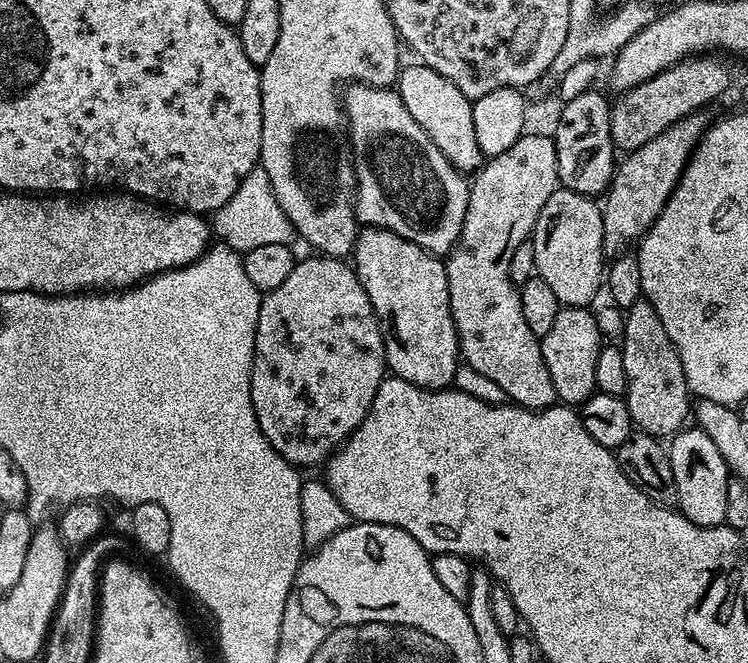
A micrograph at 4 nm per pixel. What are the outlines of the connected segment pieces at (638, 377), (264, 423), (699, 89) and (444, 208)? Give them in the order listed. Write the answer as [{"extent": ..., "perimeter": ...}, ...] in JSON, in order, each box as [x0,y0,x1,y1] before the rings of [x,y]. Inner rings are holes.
[{"extent":[622,298,690,438],"perimeter":[[[642,298],[634,302],[634,306],[627,308],[623,316],[622,362],[626,362],[626,382],[628,383],[626,403],[630,410],[630,418],[633,425],[641,432],[657,438],[671,438],[685,427],[684,419],[687,416],[689,419],[690,416],[690,393],[686,374],[682,370],[682,358],[678,358],[678,350],[670,334],[666,334],[666,326],[662,326],[662,318],[658,318],[658,310],[654,310],[650,301]]]},{"extent":[252,254,385,470],"perimeter":[[[312,254],[309,260],[301,259],[294,266],[294,270],[290,270],[290,278],[286,278],[286,282],[282,282],[282,286],[278,286],[261,299],[258,326],[256,327],[256,349],[252,359],[254,414],[258,418],[258,426],[266,438],[266,442],[270,442],[270,446],[274,446],[274,450],[278,450],[278,454],[282,454],[282,458],[286,458],[297,469],[305,470],[304,468],[312,468],[315,464],[323,465],[327,461],[328,457],[347,440],[349,434],[364,421],[366,414],[372,409],[374,394],[378,394],[378,386],[385,378],[384,334],[380,330],[380,319],[376,317],[374,306],[370,302],[362,282],[356,277],[355,267],[351,263],[334,256]]]},{"extent":[610,54,732,150],"perimeter":[[[701,54],[687,60],[680,60],[674,66],[654,74],[646,82],[634,86],[629,92],[619,97],[620,101],[612,104],[612,117],[610,118],[610,134],[612,142],[620,150],[631,150],[650,142],[650,138],[658,138],[662,130],[666,130],[674,122],[678,122],[684,116],[692,112],[707,109],[711,100],[716,100],[728,88],[732,80],[732,68],[727,64],[725,57],[720,54]]]},{"extent":[342,83,470,257],"perimeter":[[[349,83],[342,92],[342,111],[350,125],[350,148],[356,159],[354,203],[357,221],[364,226],[390,230],[422,246],[433,256],[447,257],[462,234],[462,222],[466,222],[470,184],[465,173],[455,168],[446,154],[430,142],[426,130],[422,130],[422,126],[414,122],[410,110],[406,110],[399,91],[391,87],[375,88],[372,84]]]}]

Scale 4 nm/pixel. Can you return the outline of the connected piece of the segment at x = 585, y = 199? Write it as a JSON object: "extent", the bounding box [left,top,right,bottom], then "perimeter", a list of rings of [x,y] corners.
{"extent":[531,186,606,308],"perimeter":[[[560,186],[550,198],[546,198],[546,206],[542,206],[542,214],[538,214],[536,224],[532,228],[531,241],[534,246],[534,262],[539,276],[554,290],[554,298],[565,308],[588,308],[591,300],[602,292],[602,281],[606,276],[606,257],[602,246],[602,208],[593,197],[583,196],[574,190]]]}

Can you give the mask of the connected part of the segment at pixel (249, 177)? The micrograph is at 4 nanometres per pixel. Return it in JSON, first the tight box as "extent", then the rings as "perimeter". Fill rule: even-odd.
{"extent":[210,166,294,254],"perimeter":[[[259,166],[246,174],[246,178],[242,178],[242,186],[234,190],[234,198],[230,198],[230,202],[226,202],[214,213],[210,228],[223,247],[232,248],[241,254],[258,246],[291,245],[294,240],[292,223],[286,218],[282,206],[278,206],[278,198],[274,198],[274,186],[270,186],[266,170]]]}

